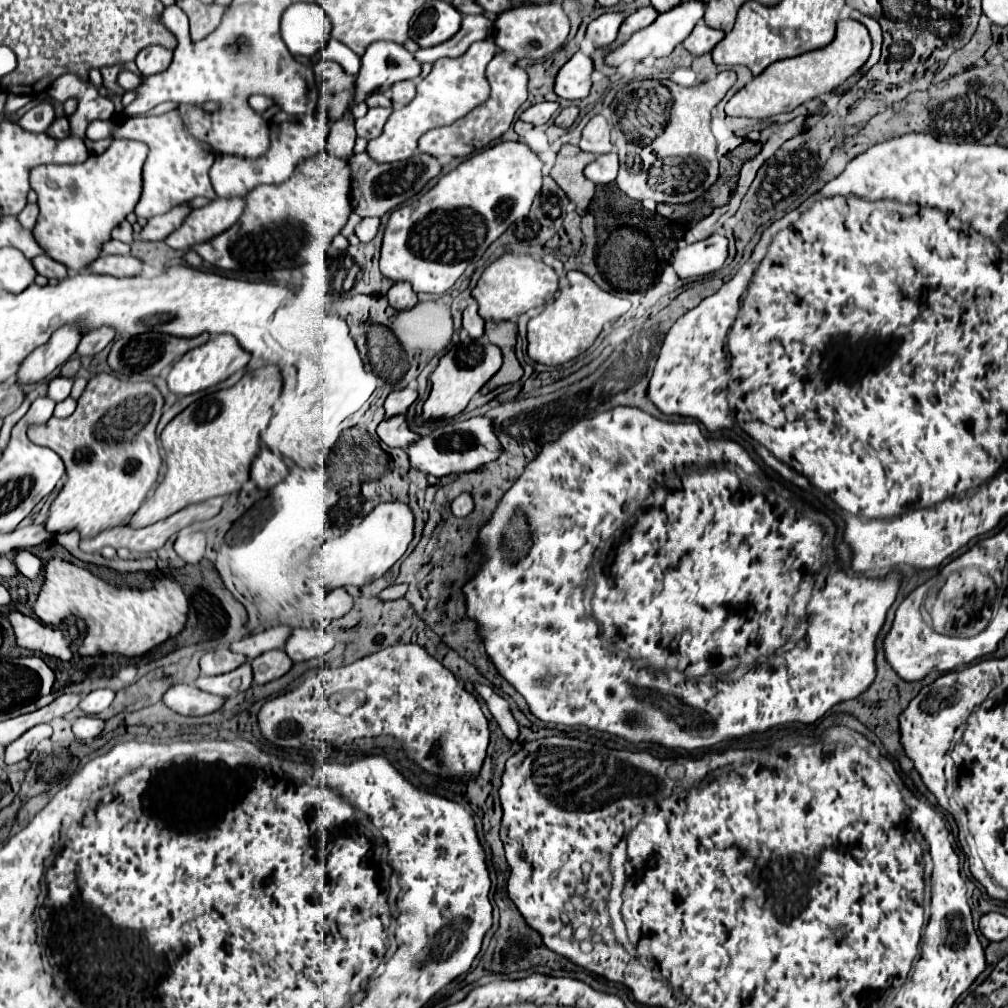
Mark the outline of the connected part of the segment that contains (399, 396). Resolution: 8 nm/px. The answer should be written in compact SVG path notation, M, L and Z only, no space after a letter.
M413 389L393 391L385 401L387 417L395 417L395 413L407 413L407 409L415 403L415 399L417 399L417 391Z

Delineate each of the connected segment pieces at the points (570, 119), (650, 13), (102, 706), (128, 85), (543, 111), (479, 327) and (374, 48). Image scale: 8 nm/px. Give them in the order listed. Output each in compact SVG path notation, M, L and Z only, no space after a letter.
M571 105L571 107L565 107L565 109L561 109L561 113L555 117L553 125L557 125L557 127L563 127L563 129L569 129L569 127L575 123L577 115L579 115L579 107L575 107L575 105Z
M649 5L649 7L641 7L641 9L637 9L635 13L631 13L631 15L623 21L623 25L621 25L621 29L619 29L619 35L621 35L623 39L627 39L627 37L631 37L635 31L651 25L657 17L659 17L659 13L657 13L651 5Z
M97 689L97 691L91 691L89 695L83 697L83 701L79 703L81 711L87 713L87 715L97 715L101 711L105 711L115 699L115 691L111 689Z
M121 69L121 73L119 73L117 78L117 83L125 91L134 91L137 87L139 87L141 77L137 77L135 73L131 73L131 71L127 71L127 69Z
M555 101L537 103L537 105L529 107L527 111L523 111L519 119L525 121L525 123L531 123L531 125L545 125L545 123L553 117L553 113L555 113L557 109L559 109L559 103L555 103Z
M469 305L463 311L463 329L469 333L469 337L479 339L483 335L483 319L477 313L477 305Z
M375 41L361 57L361 71L355 77L353 101L349 109L375 91L387 91L391 89L391 85L399 81L417 79L419 75L421 63L403 45Z

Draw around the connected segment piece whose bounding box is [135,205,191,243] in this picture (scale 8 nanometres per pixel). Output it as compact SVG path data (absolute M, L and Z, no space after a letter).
M177 205L175 209L171 209L165 215L151 217L147 221L147 225L135 235L135 241L143 241L143 243L147 243L147 241L161 241L163 237L173 233L183 223L183 219L189 215L189 211L191 209L187 205Z

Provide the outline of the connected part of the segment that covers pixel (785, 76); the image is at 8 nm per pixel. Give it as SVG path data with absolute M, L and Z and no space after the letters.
M855 19L839 21L837 35L829 45L807 51L807 53L791 57L791 59L781 59L777 63L771 63L761 75L753 77L753 81L749 81L743 89L739 89L727 101L725 115L765 119L771 115L789 113L809 99L835 91L851 75L855 75L859 71L859 67L863 67L869 53L871 53L871 37L869 37L867 27Z

